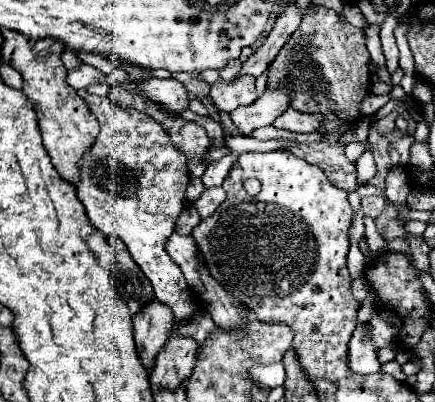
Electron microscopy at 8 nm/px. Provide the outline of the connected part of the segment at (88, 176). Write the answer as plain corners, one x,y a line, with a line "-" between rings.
85,96
85,102
89,110
93,110
93,114
97,116
101,132
99,138
95,140
93,150
89,150
83,156
81,184
77,188
77,198
83,202
85,212
97,230
101,230
105,236
117,236
125,242
133,260
153,284
155,298
173,310
175,322
189,324
195,318
195,314
201,312
201,300
187,286
179,266
171,260
171,256
165,250
165,242
175,230
177,216
189,204
185,196
185,190
189,186
189,170
185,162
187,158
173,146
171,136
163,128
163,124
159,124
149,114
139,110
123,110
115,106
109,98
99,98
99,96

